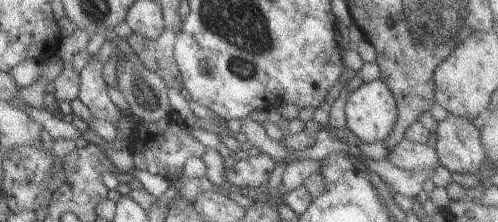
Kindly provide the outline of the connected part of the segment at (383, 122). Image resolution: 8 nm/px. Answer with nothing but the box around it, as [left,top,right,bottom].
[343,80,395,143]

